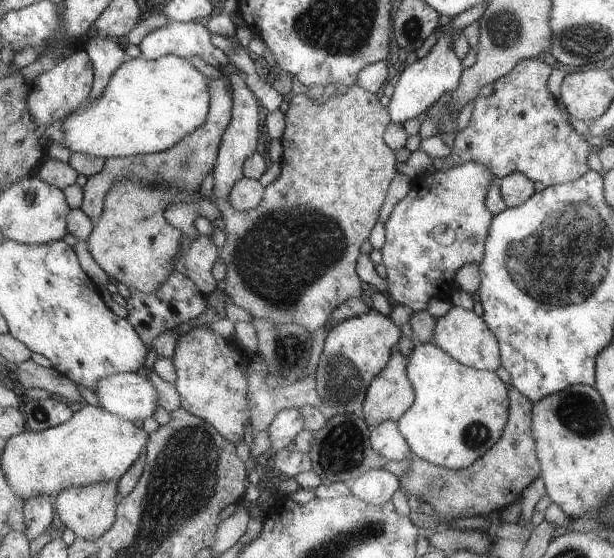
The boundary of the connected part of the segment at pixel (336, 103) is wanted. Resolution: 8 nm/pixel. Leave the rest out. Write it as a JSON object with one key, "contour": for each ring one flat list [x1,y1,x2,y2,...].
{"contour":[[236,70,234,74,228,74,228,78,234,88,234,120,222,134,222,144,214,166,214,202,218,202,218,208,224,212,224,222,220,226,228,234,222,250,222,260,226,262,228,270,226,294,232,298,232,304,244,308,254,320,272,320,278,326,300,324,312,334,318,334,344,302,362,296,362,280,358,276,358,258,362,254,360,248,370,238,388,198,388,188,400,172,396,150,386,144,386,132,392,124,390,108,382,106,380,96,358,84,348,88,348,92,342,96,332,94,322,106,312,102,308,94,288,98,288,128,282,138,286,154,280,162,282,176,266,188,266,198,260,208,238,212,228,198,234,184,244,178,244,162,256,152,258,108,256,94,248,86,246,74]]}

